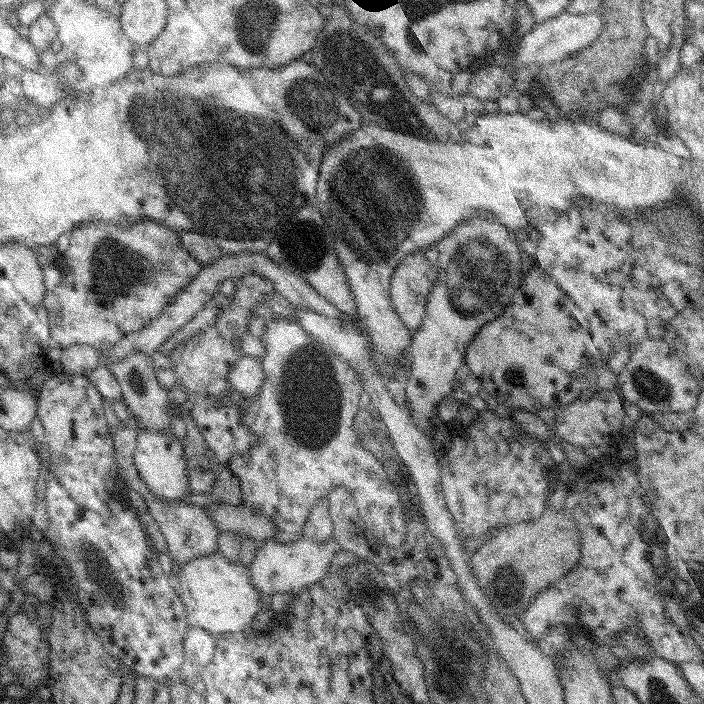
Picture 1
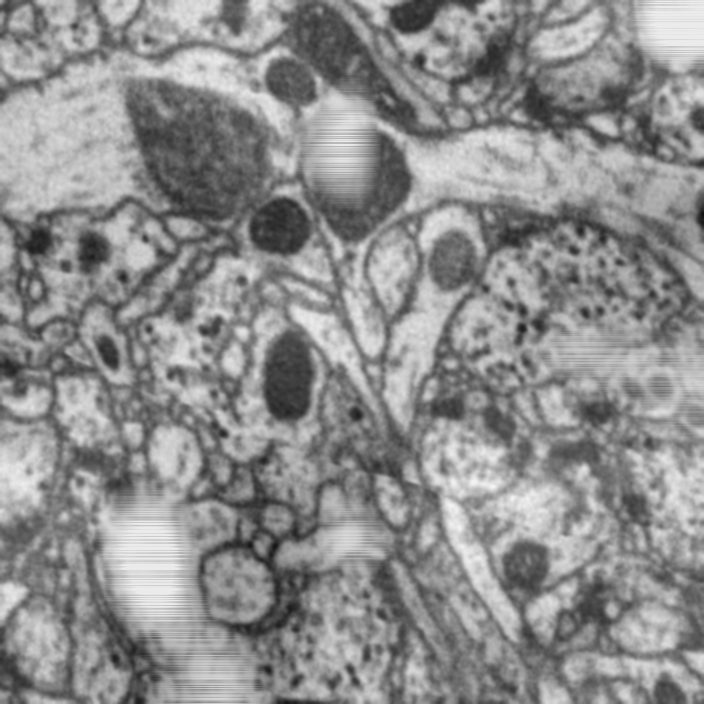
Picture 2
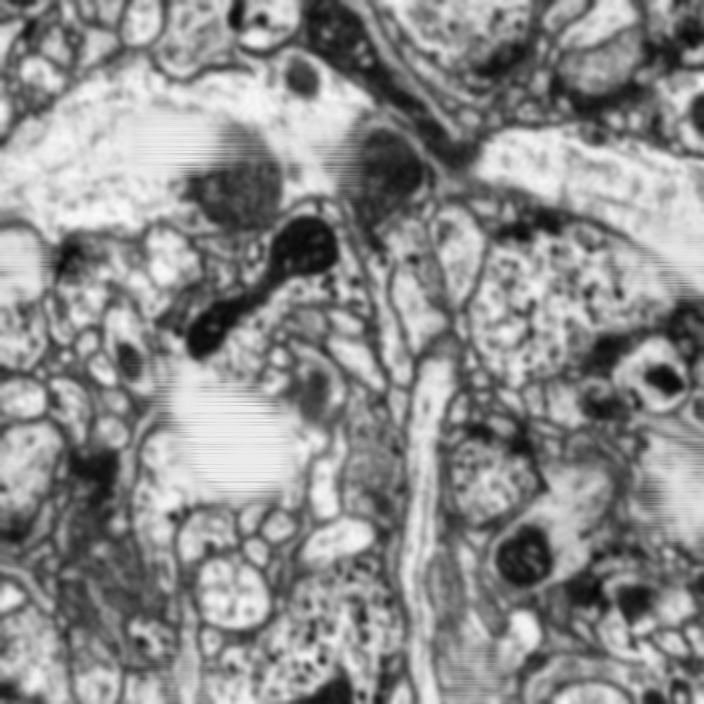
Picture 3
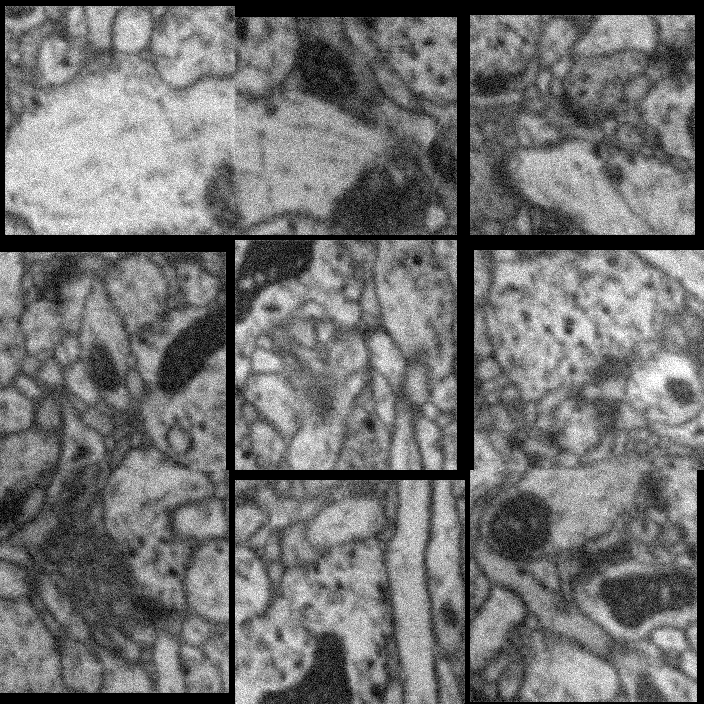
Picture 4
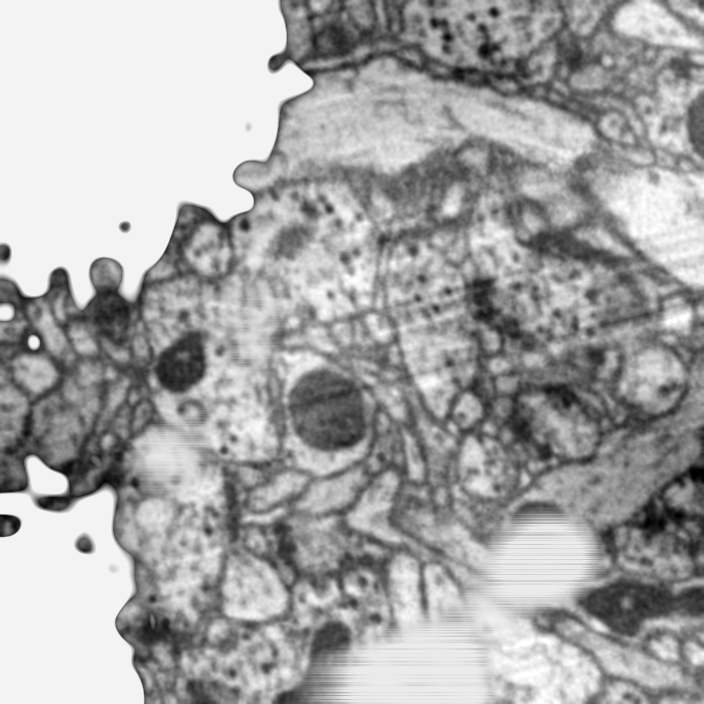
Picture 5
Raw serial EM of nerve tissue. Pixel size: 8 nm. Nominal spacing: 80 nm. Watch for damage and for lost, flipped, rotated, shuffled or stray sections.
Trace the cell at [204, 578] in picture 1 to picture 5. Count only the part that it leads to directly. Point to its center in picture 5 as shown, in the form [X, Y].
[251, 592]

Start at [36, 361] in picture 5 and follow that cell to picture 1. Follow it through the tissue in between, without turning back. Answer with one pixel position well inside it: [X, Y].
[13, 411]

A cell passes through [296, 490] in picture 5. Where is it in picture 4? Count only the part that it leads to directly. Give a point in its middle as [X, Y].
[246, 520]

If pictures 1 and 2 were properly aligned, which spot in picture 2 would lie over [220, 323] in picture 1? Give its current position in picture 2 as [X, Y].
[195, 301]

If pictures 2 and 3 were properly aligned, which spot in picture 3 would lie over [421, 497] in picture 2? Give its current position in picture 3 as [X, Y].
[410, 502]

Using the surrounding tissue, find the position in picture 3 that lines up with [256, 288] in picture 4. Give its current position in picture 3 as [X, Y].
[280, 284]

